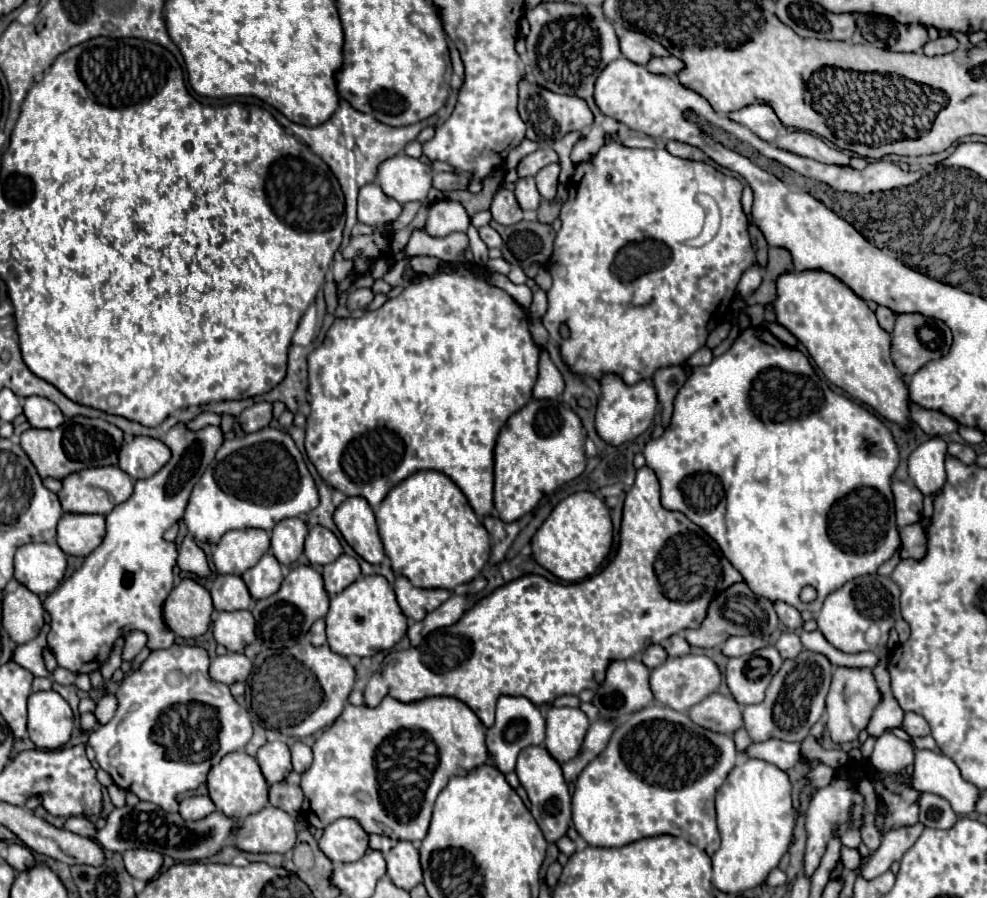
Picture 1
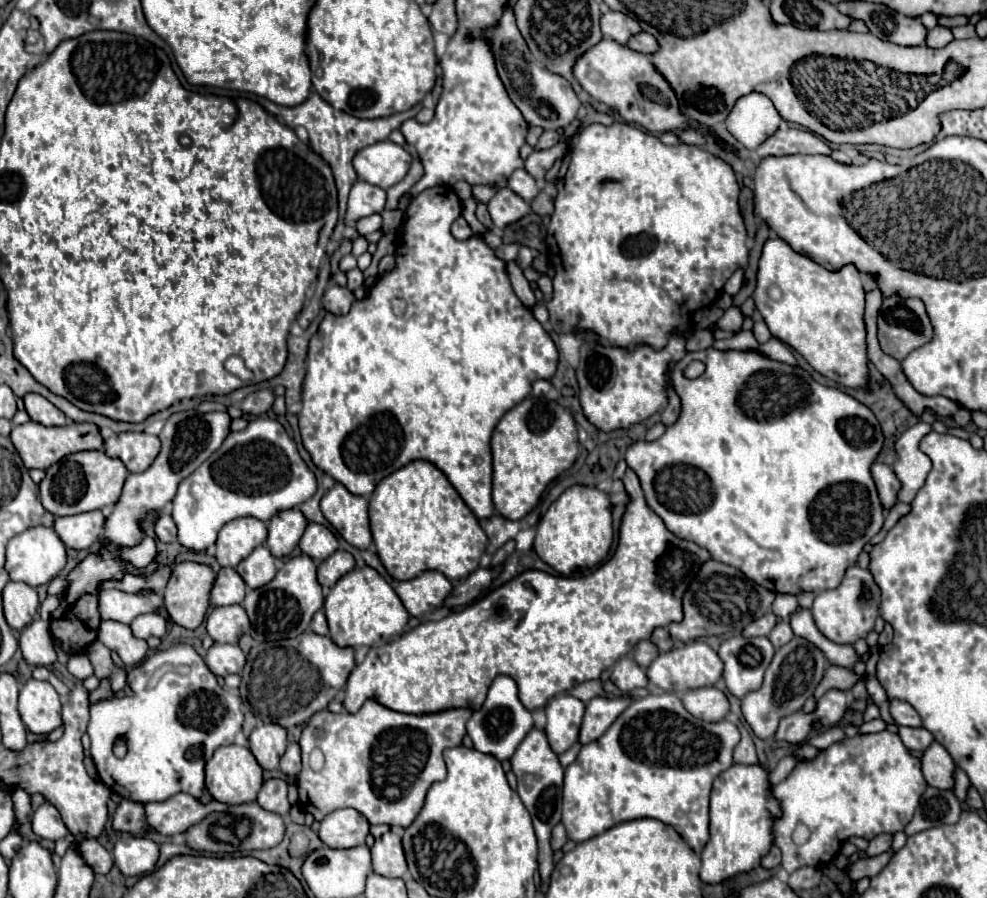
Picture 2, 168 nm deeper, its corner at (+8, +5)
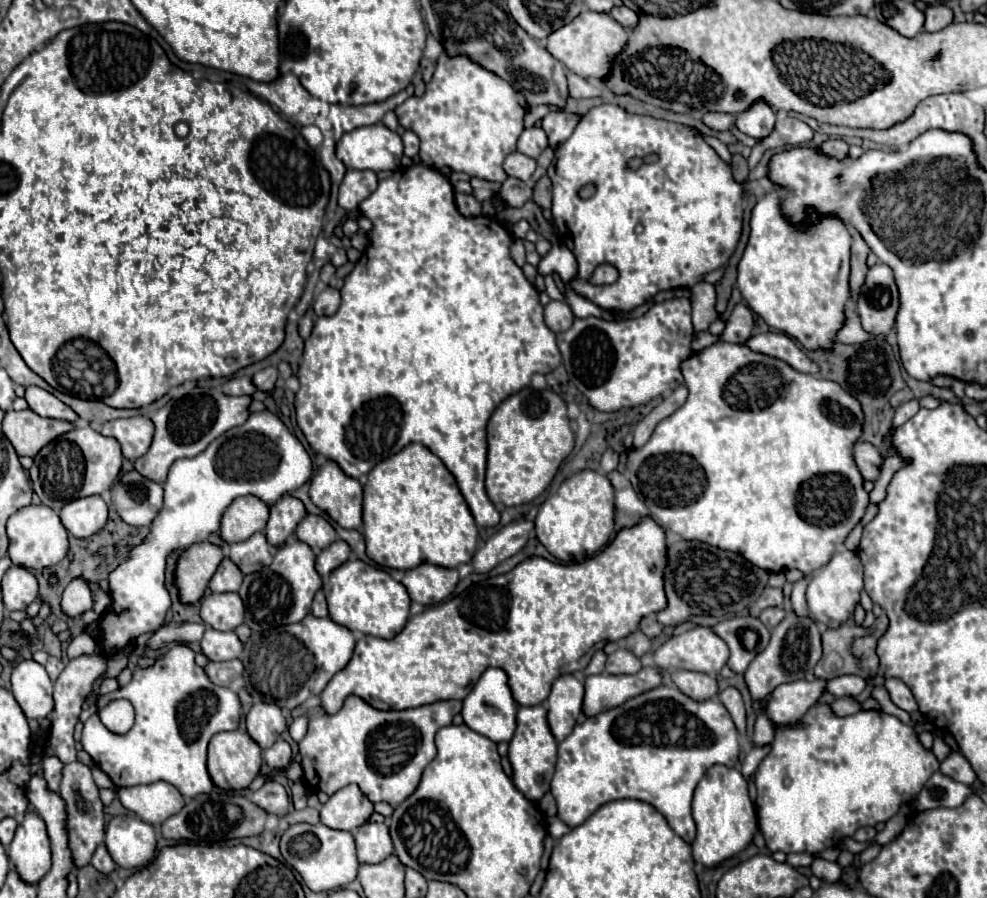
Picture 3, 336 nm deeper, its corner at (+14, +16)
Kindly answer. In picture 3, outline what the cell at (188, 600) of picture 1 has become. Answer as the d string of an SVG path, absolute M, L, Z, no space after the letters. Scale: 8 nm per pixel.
M199 542L183 550L175 566L175 586L179 590L179 602L189 606L201 600L207 582L223 560L223 552L209 544Z

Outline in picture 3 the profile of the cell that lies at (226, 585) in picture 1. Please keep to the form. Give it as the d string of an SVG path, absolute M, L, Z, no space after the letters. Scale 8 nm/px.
M223 558L223 562L219 564L217 572L209 582L209 588L211 592L237 592L241 582L243 582L241 570L229 558Z

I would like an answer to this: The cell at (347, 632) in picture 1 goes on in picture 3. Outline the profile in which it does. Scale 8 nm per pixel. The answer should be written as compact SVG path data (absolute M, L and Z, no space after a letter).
M347 560L341 568L335 568L323 586L323 592L329 606L329 618L353 632L393 638L409 618L411 598L405 586L395 582L381 568L369 566L363 560Z

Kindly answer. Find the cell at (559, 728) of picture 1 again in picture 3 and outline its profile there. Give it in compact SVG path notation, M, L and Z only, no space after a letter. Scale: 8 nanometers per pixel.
M563 674L553 682L551 694L545 702L549 728L557 742L561 742L577 724L583 702L583 684L571 674Z

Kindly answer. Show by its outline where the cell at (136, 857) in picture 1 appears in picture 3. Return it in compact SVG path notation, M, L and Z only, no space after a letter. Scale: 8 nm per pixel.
M115 816L105 830L105 846L121 868L143 868L155 856L153 826L135 816Z

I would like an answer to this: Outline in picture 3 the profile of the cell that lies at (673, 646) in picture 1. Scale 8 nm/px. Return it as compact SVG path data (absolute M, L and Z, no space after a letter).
M655 614L643 618L641 624L639 624L639 628L641 628L649 638L655 638L655 636L659 636L659 634L663 632L663 626L657 622L657 616L655 616Z

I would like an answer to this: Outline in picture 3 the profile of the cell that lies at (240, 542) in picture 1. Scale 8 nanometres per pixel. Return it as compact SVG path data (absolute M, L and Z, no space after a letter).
M243 496L233 500L221 518L221 538L227 544L247 540L255 532L261 532L269 520L269 508L255 496Z

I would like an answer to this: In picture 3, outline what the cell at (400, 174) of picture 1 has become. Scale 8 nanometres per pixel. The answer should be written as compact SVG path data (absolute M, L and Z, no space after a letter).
M383 124L355 128L337 142L337 158L347 168L357 170L391 170L401 168L403 142L397 132Z

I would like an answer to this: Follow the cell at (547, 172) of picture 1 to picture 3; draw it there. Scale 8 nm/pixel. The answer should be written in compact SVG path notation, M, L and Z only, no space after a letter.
M537 126L523 130L519 142L517 142L517 150L529 158L537 158L545 148L549 148L549 138L545 136L545 132Z

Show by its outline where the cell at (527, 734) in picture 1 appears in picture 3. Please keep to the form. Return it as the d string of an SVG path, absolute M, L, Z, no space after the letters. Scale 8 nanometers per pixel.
M487 668L481 674L481 680L477 680L473 690L463 700L461 716L469 728L473 728L481 736L487 736L493 742L509 742L513 738L517 728L517 704L511 696L507 674L501 668Z

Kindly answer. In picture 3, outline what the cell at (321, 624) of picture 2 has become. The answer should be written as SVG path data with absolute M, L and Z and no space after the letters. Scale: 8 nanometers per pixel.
M319 590L315 594L315 600L313 600L313 610L311 610L313 616L317 618L325 618L327 616L327 604L325 604L325 596L323 596L323 590Z

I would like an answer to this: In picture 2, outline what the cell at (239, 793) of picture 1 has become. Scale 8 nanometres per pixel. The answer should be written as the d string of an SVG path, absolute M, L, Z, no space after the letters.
M227 745L227 747L219 747L213 753L213 757L207 761L205 783L207 783L207 791L213 795L215 801L229 803L229 805L251 803L257 799L257 793L263 785L263 769L247 747Z

